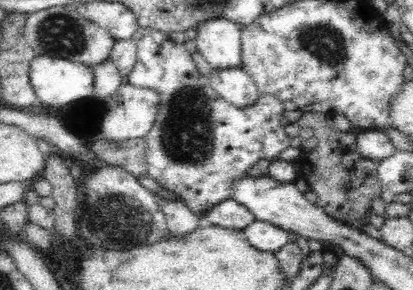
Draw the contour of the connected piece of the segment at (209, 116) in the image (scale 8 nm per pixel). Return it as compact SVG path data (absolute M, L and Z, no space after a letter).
M140 27L131 39L137 45L137 62L127 75L127 83L134 87L154 89L160 94L156 119L144 136L147 173L160 186L182 199L194 216L201 219L210 207L232 199L233 181L245 176L250 167L260 159L272 162L283 149L290 147L291 137L280 125L285 111L284 102L274 95L260 95L252 105L236 107L209 90L206 76L198 72L185 43L176 43L166 32Z

